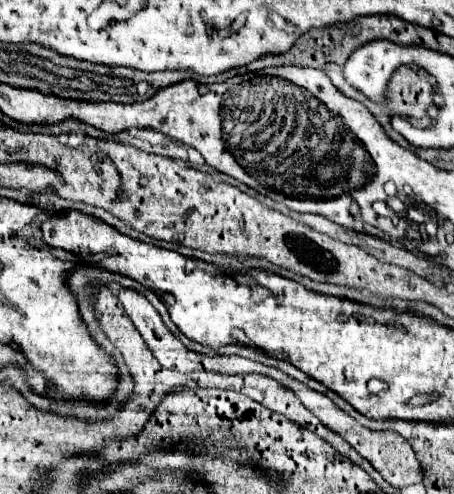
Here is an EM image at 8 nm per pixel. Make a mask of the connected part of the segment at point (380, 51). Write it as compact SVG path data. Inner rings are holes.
M372 41L362 45L358 51L350 55L348 69L344 69L346 81L376 103L384 99L390 75L400 65L408 65L408 59L394 61L396 43L380 43L382 45L378 45L378 41Z

